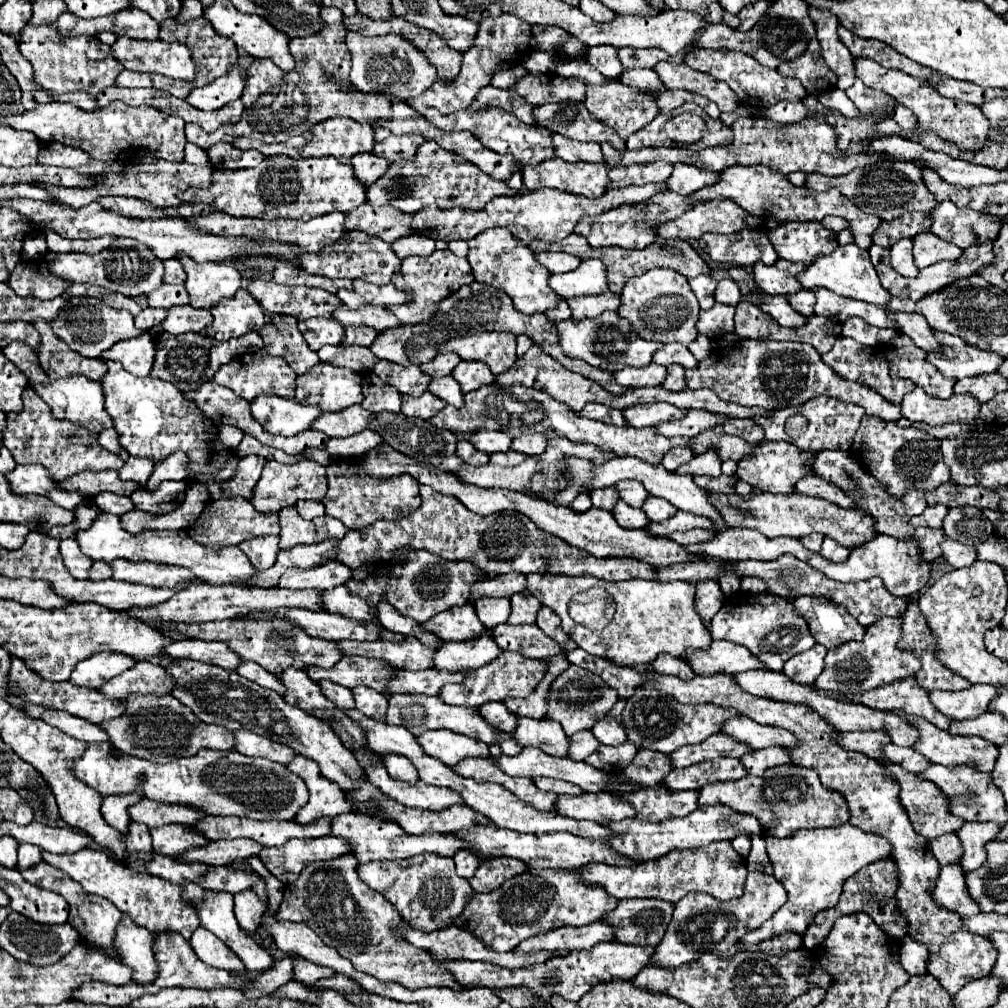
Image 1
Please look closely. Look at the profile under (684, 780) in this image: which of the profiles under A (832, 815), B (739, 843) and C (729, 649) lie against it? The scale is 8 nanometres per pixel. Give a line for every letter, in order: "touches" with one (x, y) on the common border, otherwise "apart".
A: touches (722, 781)
B: apart
C: apart

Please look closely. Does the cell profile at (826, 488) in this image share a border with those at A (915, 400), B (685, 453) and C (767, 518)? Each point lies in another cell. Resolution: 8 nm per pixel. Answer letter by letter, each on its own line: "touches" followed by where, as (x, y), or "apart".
A: apart
B: apart
C: touches (824, 499)

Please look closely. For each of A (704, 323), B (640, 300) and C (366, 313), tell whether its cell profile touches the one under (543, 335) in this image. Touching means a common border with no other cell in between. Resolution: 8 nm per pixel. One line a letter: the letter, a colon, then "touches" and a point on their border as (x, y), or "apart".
A: apart
B: apart
C: touches (389, 328)

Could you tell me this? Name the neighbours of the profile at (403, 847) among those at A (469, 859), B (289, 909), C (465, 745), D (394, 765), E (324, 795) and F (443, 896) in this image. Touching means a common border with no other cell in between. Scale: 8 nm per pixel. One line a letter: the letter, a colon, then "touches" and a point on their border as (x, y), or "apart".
A: touches (457, 850)
B: touches (354, 856)
C: apart
D: apart
E: touches (340, 813)
F: touches (406, 857)

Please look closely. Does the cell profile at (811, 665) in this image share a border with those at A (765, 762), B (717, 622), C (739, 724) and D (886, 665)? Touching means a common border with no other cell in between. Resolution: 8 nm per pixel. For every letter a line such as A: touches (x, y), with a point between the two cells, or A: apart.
A: apart
B: touches (797, 653)
C: apart
D: touches (822, 669)

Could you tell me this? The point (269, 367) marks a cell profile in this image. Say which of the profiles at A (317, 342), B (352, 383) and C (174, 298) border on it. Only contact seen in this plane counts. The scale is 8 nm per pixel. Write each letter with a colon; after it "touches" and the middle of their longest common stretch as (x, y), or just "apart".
A: apart
B: touches (294, 385)
C: apart

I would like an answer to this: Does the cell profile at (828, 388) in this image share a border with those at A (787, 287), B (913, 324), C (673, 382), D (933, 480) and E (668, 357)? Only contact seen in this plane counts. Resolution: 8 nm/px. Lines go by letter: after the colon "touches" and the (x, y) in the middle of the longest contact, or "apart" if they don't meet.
A: apart
B: apart
C: touches (684, 378)
D: touches (880, 418)
E: touches (693, 368)

